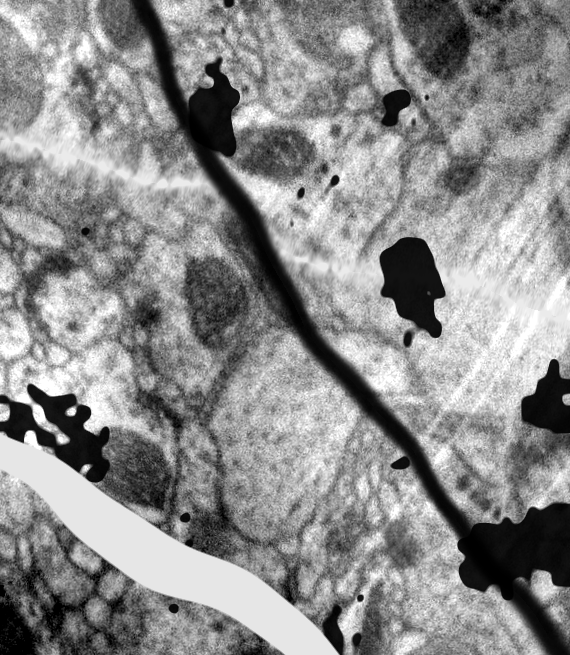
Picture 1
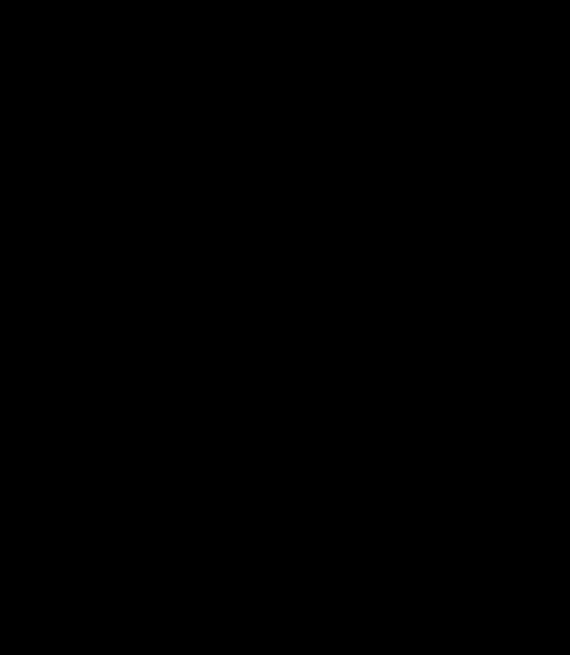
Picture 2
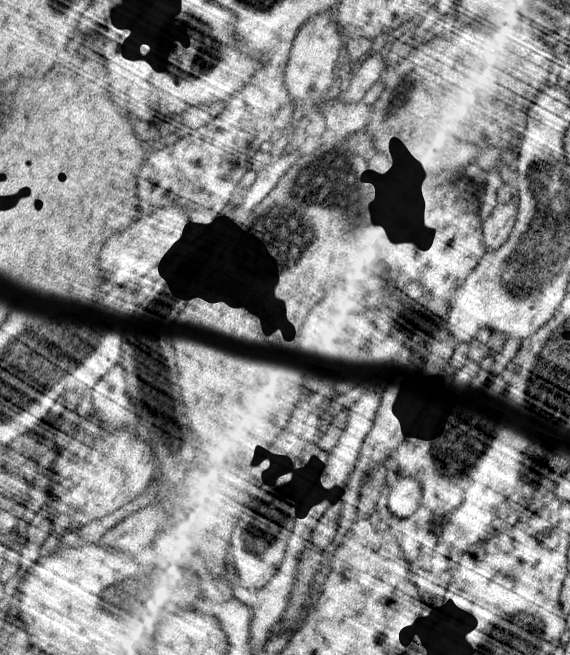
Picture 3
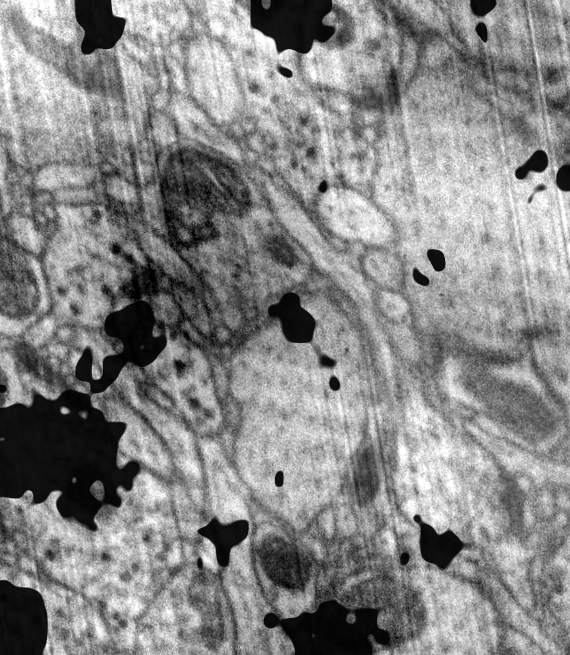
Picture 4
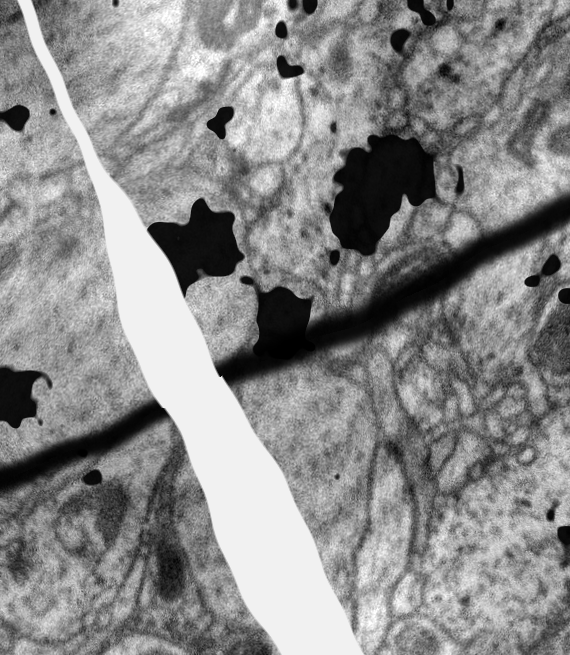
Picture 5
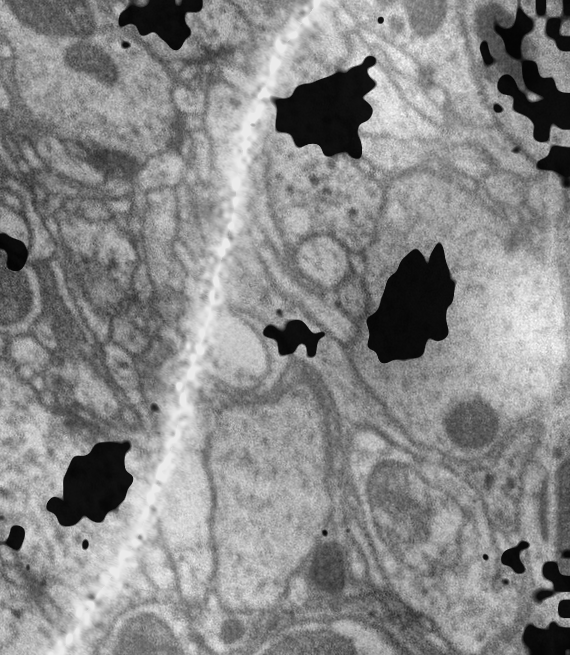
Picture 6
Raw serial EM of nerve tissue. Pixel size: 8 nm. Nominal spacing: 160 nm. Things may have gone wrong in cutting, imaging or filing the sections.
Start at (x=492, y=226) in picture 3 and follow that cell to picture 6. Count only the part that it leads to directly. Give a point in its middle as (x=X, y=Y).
(x=6, y=226)

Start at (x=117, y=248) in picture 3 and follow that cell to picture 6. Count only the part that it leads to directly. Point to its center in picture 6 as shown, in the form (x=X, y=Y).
(x=322, y=261)

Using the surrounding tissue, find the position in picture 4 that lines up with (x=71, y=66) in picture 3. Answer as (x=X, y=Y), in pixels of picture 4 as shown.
(x=448, y=53)

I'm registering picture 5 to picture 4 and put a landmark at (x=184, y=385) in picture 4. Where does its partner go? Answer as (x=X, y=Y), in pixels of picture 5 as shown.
(x=410, y=427)

